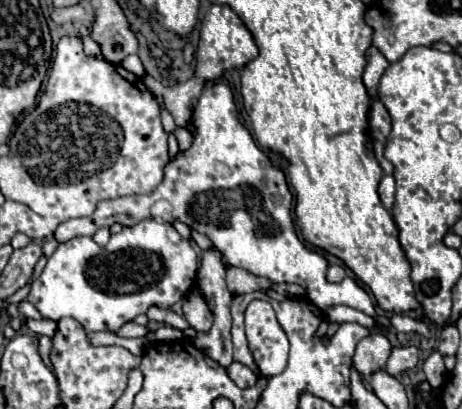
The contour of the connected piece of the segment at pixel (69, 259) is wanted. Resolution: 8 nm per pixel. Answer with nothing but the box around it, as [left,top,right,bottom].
[28,219,196,333]

